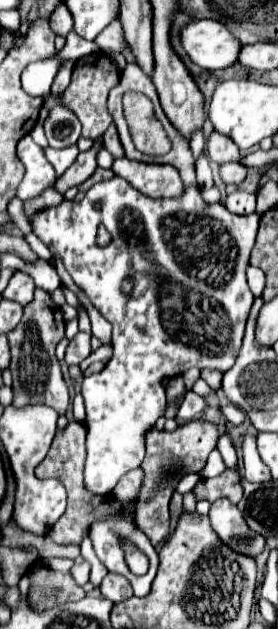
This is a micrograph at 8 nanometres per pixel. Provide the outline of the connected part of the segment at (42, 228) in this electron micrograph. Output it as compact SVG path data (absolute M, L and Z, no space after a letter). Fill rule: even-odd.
M126 64L120 84L112 88L108 96L108 110L114 118L114 124L118 128L118 136L124 148L126 158L144 162L144 154L138 152L130 140L128 126L122 116L122 94L124 92L144 92L152 104L154 114L162 122L164 130L168 132L168 138L172 140L172 150L164 156L150 158L158 164L172 164L180 170L186 192L178 200L152 200L132 186L120 176L114 176L110 180L96 182L86 196L80 202L74 200L62 200L62 204L40 210L30 218L32 232L46 244L50 244L56 258L62 260L66 272L72 276L72 280L86 292L94 308L112 324L112 358L104 366L100 374L86 376L82 382L82 396L86 402L86 420L88 420L88 436L86 436L86 466L84 466L84 486L96 496L106 496L112 492L116 482L130 470L138 468L144 458L146 450L146 434L152 430L156 420L164 416L166 412L166 400L164 400L164 380L176 378L184 374L188 368L210 368L218 372L226 372L230 366L234 366L238 350L242 348L244 338L244 326L248 312L252 308L254 296L246 284L246 268L250 262L250 252L256 240L258 232L258 214L250 216L238 216L228 212L222 204L206 204L194 172L194 156L188 146L188 140L170 126L170 120L160 108L156 88L152 80L134 64ZM94 202L102 202L102 210L94 210ZM98 224L104 224L106 230L112 234L112 242L108 246L96 244L96 230ZM134 276L134 288L130 294L122 290L122 284L126 278Z

